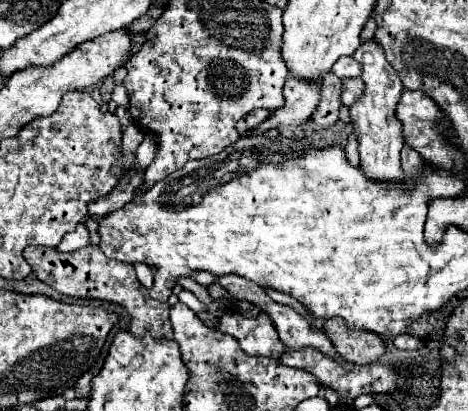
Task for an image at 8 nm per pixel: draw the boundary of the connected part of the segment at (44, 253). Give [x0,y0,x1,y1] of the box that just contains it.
[23,245,173,339]

